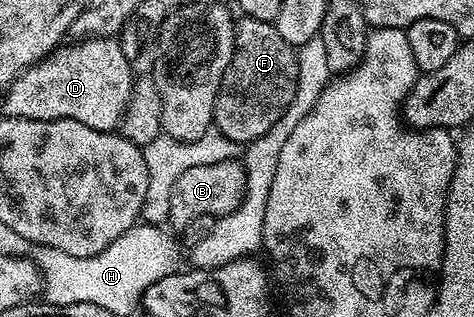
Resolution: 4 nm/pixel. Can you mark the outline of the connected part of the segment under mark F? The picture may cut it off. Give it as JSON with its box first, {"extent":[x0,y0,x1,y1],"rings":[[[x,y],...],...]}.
{"extent":[212,19,300,146],"rings":[[[241,19],[236,26],[236,49],[212,115],[215,127],[238,146],[252,146],[264,136],[296,100],[300,61],[293,45],[278,34],[275,23]]]}

